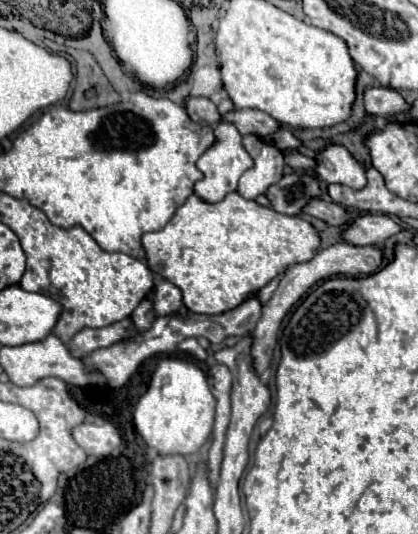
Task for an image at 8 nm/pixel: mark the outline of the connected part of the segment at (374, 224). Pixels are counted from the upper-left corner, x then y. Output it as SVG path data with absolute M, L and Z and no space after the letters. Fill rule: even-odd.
M361 214L357 216L347 228L341 230L341 236L347 244L355 246L369 246L369 244L379 244L387 240L389 236L397 234L401 226L385 214ZM391 230L391 234L389 234Z

